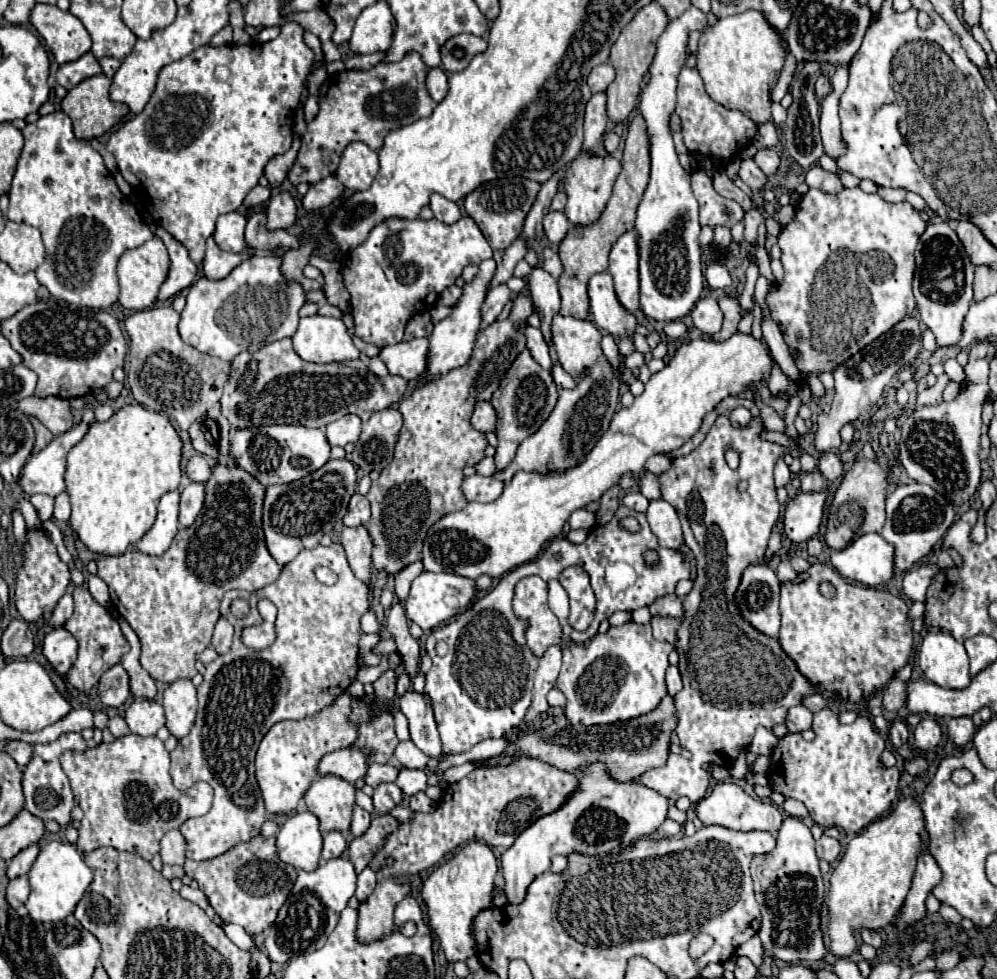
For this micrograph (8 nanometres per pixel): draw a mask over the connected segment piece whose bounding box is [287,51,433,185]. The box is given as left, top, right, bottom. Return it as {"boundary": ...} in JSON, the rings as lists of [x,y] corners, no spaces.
{"boundary":[[[409,51],[397,63],[377,63],[369,71],[341,71],[329,75],[321,85],[319,113],[307,125],[307,133],[301,139],[301,147],[287,179],[291,185],[317,183],[335,173],[343,149],[351,141],[361,141],[371,149],[381,149],[389,131],[409,125],[421,117],[433,113],[431,95],[425,87],[429,67],[421,61],[417,51]]]}

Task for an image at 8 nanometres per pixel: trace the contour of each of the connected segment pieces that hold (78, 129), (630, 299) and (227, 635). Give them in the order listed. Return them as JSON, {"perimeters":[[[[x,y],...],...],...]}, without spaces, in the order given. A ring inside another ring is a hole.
{"perimeters":[[[[107,75],[87,77],[77,87],[73,87],[61,101],[61,109],[71,117],[77,137],[81,137],[81,139],[101,137],[105,131],[109,131],[113,125],[117,125],[129,113],[129,107],[125,103],[111,101],[109,87],[111,87],[111,79]]],[[[625,231],[611,249],[609,273],[615,279],[615,293],[629,311],[639,311],[639,241],[635,231]]],[[[219,617],[213,631],[213,639],[211,639],[213,649],[217,653],[227,653],[231,647],[231,639],[233,639],[233,625],[225,617]]]]}

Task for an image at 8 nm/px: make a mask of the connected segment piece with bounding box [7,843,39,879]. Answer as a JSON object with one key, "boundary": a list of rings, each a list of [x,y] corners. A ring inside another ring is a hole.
{"boundary":[[[35,843],[35,845],[29,845],[29,847],[23,849],[23,851],[19,851],[19,853],[9,861],[7,877],[9,877],[9,879],[15,879],[15,877],[19,877],[19,875],[25,875],[25,873],[31,869],[31,865],[35,863],[37,853],[39,853],[39,845],[37,845],[37,843]]]}

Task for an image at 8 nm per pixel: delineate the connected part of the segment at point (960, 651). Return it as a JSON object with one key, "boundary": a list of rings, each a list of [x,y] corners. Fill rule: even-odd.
{"boundary":[[[927,633],[919,649],[919,667],[925,673],[925,679],[933,681],[945,689],[963,689],[971,683],[969,677],[969,657],[963,643],[957,643],[951,633]]]}

